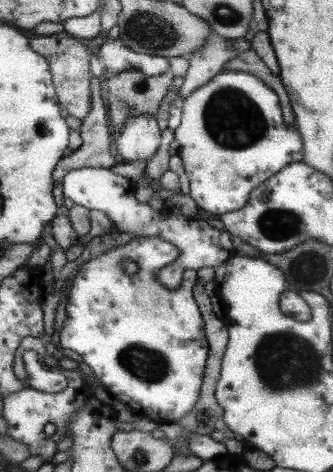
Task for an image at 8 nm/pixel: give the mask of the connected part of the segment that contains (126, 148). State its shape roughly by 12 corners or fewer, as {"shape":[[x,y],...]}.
{"shape":[[156,116],[129,118],[115,150],[124,162],[149,160],[161,143]]}

